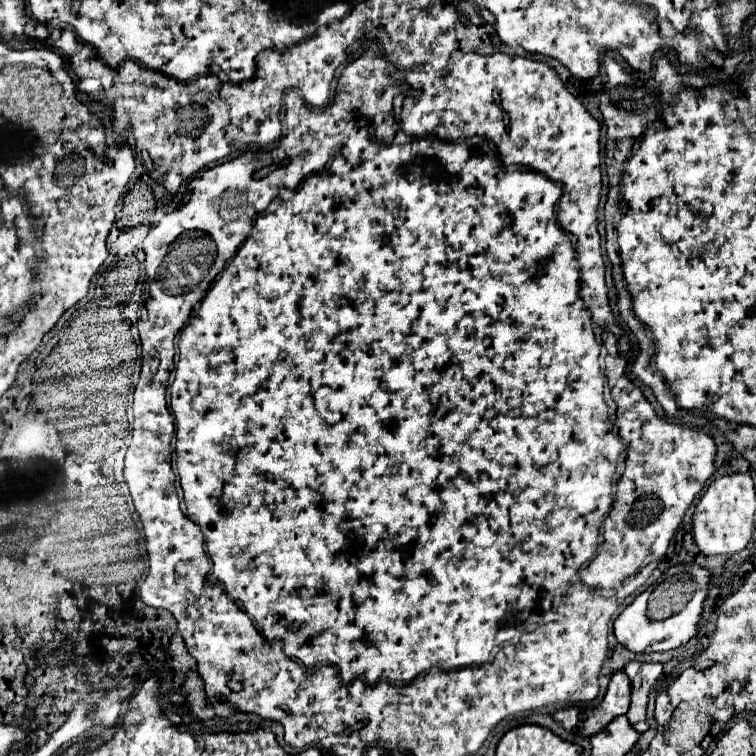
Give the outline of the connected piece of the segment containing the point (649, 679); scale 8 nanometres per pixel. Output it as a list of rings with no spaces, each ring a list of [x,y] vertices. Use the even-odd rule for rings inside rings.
[[[631,661],[625,665],[623,673],[631,681],[631,707],[627,711],[627,719],[631,727],[637,733],[647,731],[647,721],[645,721],[645,711],[647,711],[647,695],[653,687],[653,683],[659,679],[663,673],[661,663],[645,663],[645,661]]]

